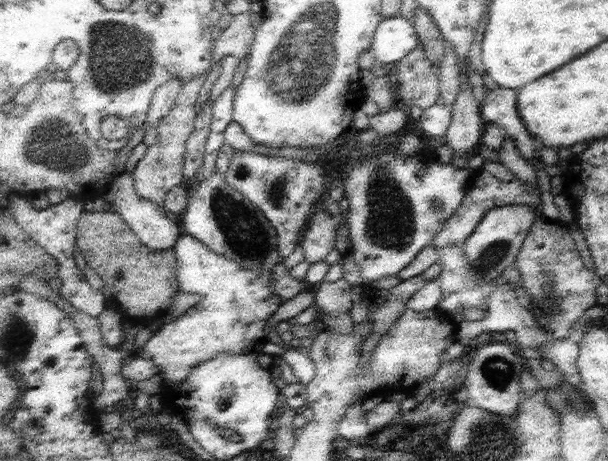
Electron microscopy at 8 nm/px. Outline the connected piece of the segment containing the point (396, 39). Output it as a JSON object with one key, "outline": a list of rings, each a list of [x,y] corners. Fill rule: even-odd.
{"outline":[[[401,16],[384,18],[381,25],[374,36],[370,52],[374,55],[376,62],[380,62],[383,66],[389,63],[397,63],[402,61],[407,55],[419,47],[419,35],[417,27],[412,19],[405,19]]]}

